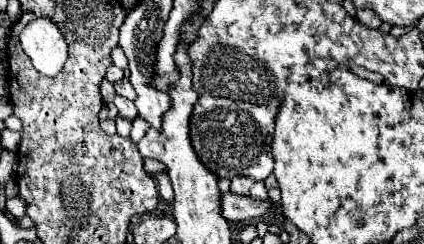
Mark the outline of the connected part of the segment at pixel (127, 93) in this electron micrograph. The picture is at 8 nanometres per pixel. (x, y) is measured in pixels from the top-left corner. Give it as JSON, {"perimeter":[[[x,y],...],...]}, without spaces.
{"perimeter":[[[121,78],[121,80],[113,82],[113,86],[115,86],[117,94],[121,94],[121,96],[125,96],[129,100],[135,100],[135,90],[133,90],[133,86],[131,86],[131,82],[127,78]]]}

